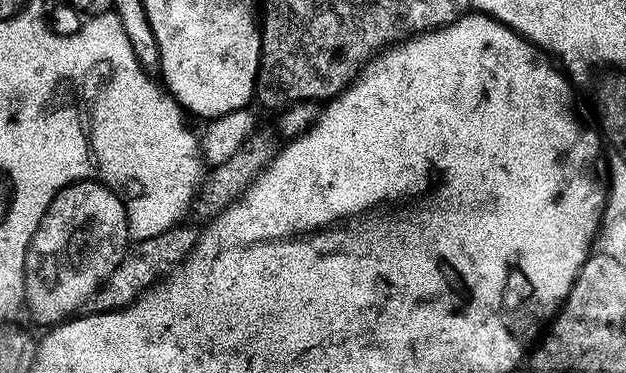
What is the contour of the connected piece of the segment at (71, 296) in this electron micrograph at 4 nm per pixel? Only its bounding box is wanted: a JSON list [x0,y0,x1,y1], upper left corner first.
[26,182,128,318]

